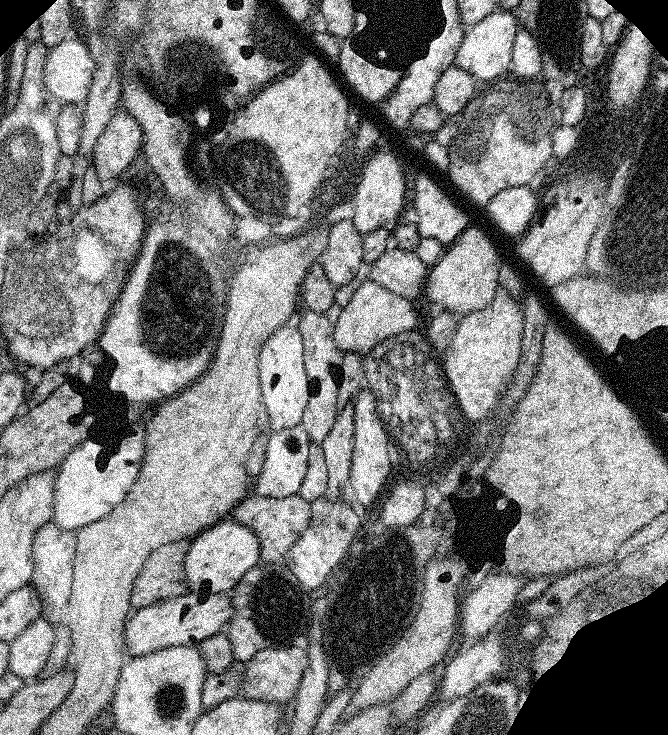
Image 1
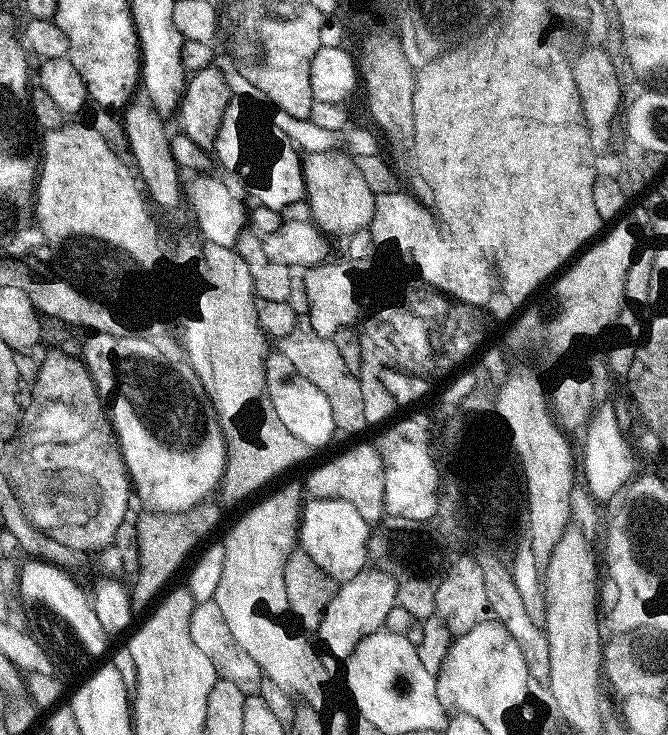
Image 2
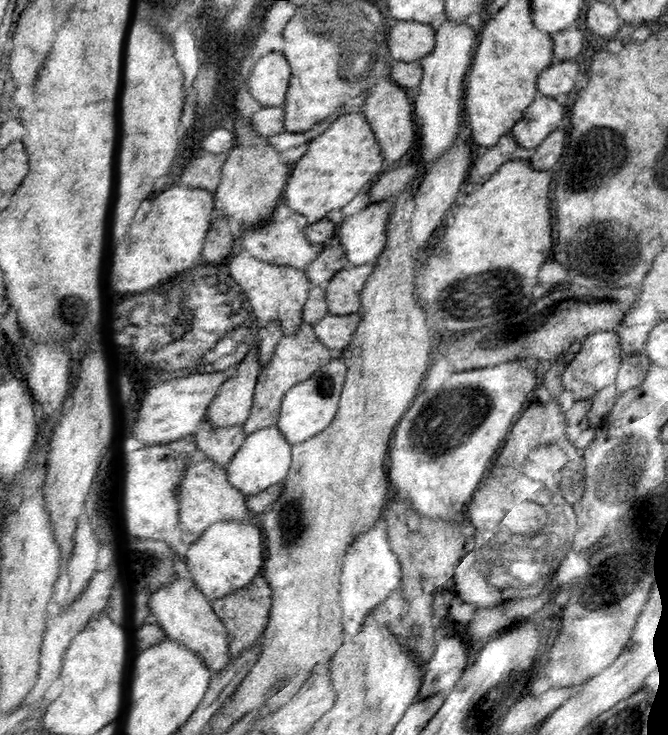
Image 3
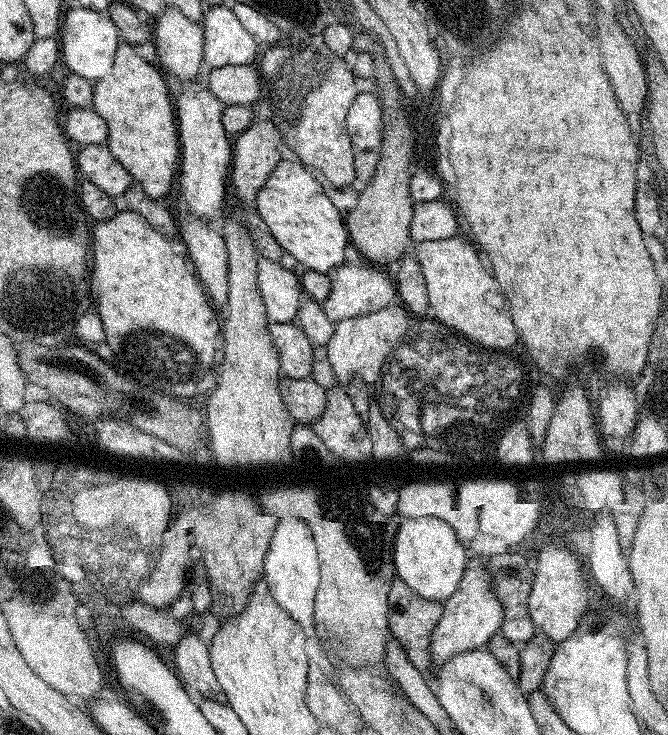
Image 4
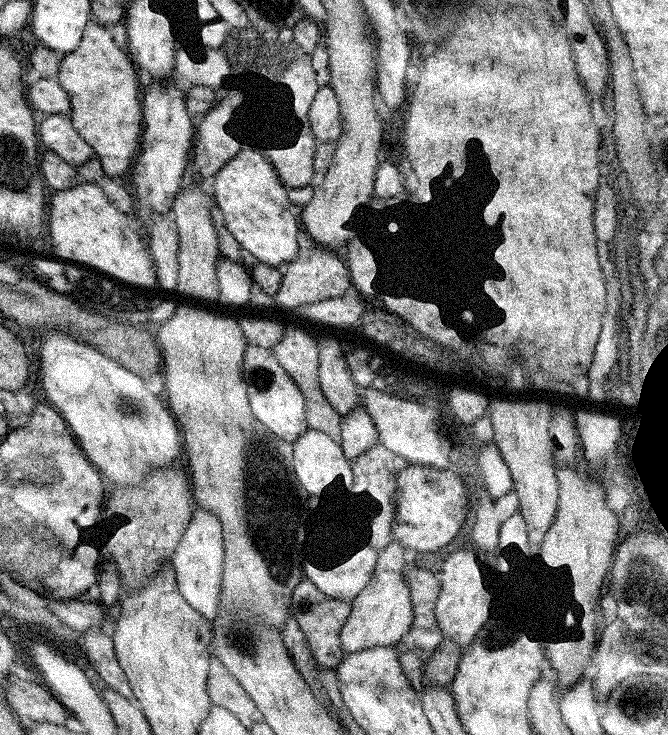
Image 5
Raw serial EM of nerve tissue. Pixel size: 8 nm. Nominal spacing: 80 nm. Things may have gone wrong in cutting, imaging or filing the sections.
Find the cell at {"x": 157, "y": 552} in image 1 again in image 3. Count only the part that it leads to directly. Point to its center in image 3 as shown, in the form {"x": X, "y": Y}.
{"x": 244, "y": 612}

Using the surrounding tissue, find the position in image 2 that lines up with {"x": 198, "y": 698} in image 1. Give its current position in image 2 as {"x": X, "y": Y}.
{"x": 419, "y": 671}

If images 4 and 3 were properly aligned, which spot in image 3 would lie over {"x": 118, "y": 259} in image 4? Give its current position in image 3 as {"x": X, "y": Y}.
{"x": 522, "y": 209}

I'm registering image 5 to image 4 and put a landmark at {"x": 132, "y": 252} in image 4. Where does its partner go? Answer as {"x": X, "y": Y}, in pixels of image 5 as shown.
{"x": 85, "y": 220}

